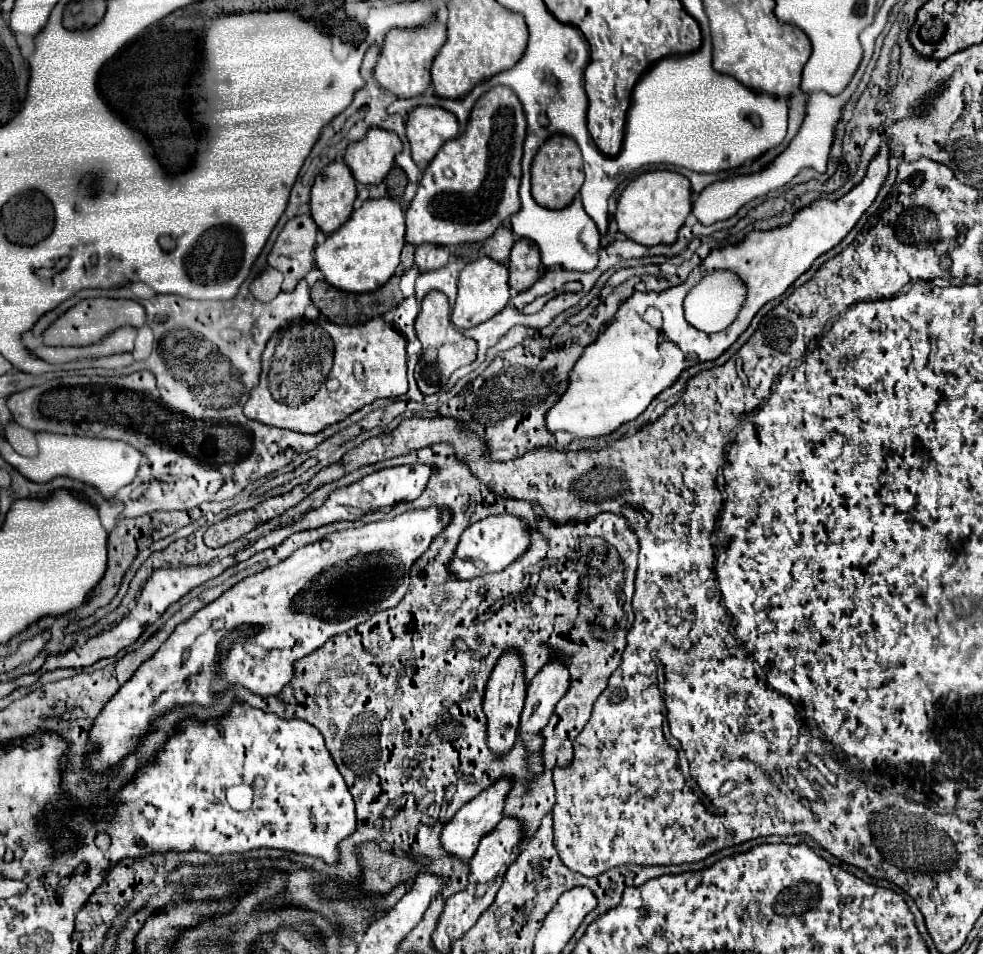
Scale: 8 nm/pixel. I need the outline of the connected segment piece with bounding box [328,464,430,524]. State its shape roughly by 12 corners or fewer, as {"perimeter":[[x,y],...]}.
{"perimeter":[[384,468],[330,492],[328,524],[420,496],[430,468]]}

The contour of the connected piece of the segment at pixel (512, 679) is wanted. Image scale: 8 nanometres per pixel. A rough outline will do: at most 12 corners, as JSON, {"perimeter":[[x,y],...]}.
{"perimeter":[[504,652],[486,684],[486,744],[514,746],[526,698],[522,660]]}

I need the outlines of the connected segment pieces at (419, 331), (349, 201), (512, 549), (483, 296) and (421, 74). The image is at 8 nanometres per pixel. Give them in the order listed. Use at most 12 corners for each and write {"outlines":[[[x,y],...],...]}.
{"outlines":[[[442,292],[422,298],[416,382],[436,394],[476,358],[476,342],[450,328]],[[344,162],[314,180],[310,212],[324,234],[352,214],[356,180]],[[488,516],[460,536],[450,576],[504,570],[528,548],[526,522]],[[466,264],[452,322],[466,330],[510,300],[508,266]],[[440,18],[386,40],[374,68],[398,98],[422,94],[446,42]]]}

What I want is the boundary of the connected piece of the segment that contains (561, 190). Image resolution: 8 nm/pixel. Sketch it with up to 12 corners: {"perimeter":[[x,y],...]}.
{"perimeter":[[550,136],[532,162],[532,196],[568,206],[584,184],[578,144]]}

